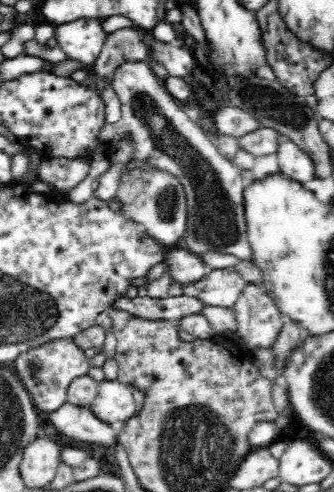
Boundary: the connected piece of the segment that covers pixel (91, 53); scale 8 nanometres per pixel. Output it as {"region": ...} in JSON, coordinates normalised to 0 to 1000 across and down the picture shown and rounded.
{"region":[[[240,37],[165,51],[174,93],[207,120],[237,124],[251,136],[278,134],[323,71],[302,55],[305,41],[308,37]]]}

